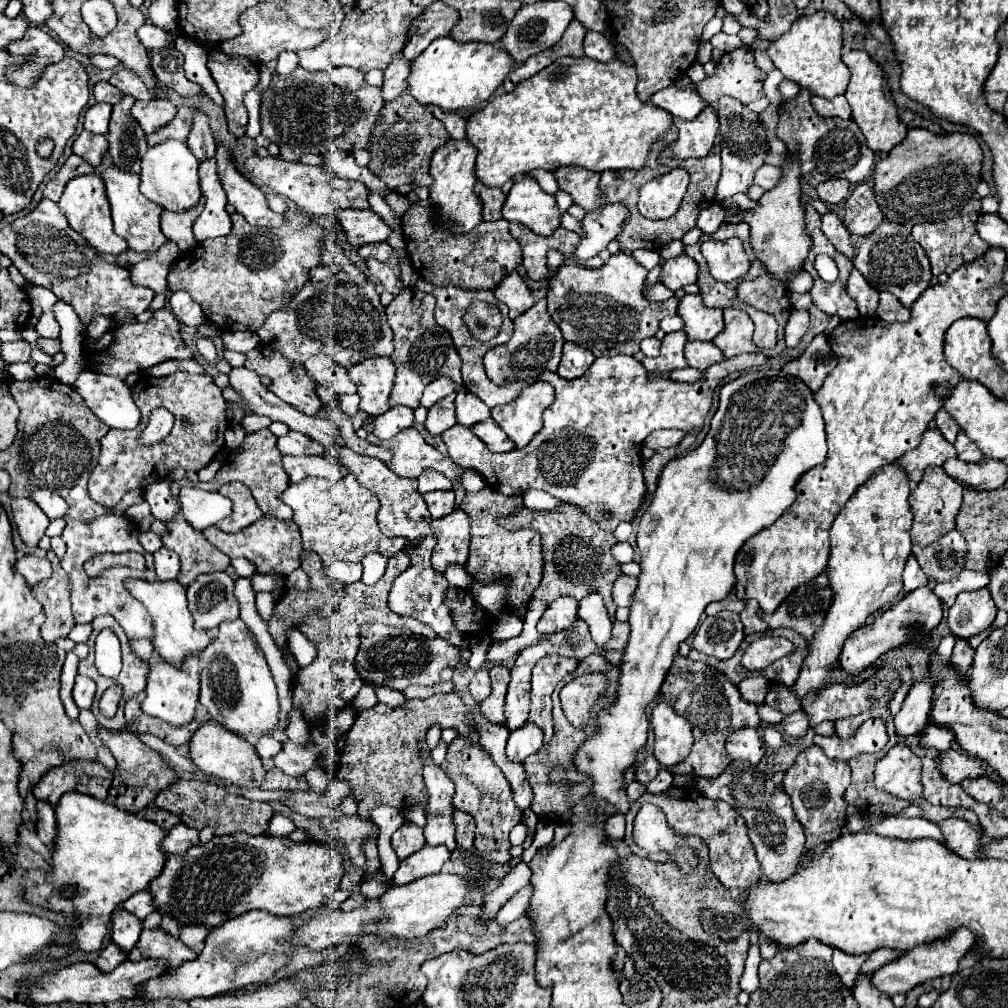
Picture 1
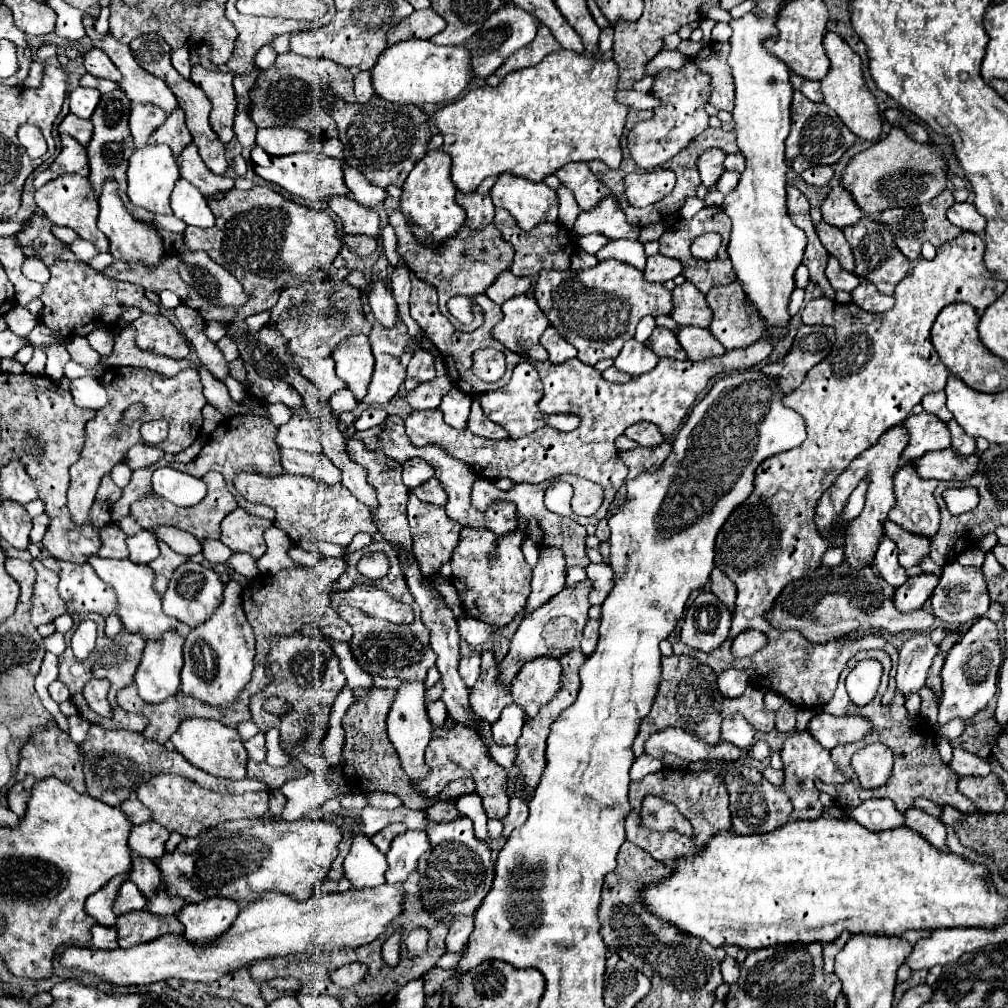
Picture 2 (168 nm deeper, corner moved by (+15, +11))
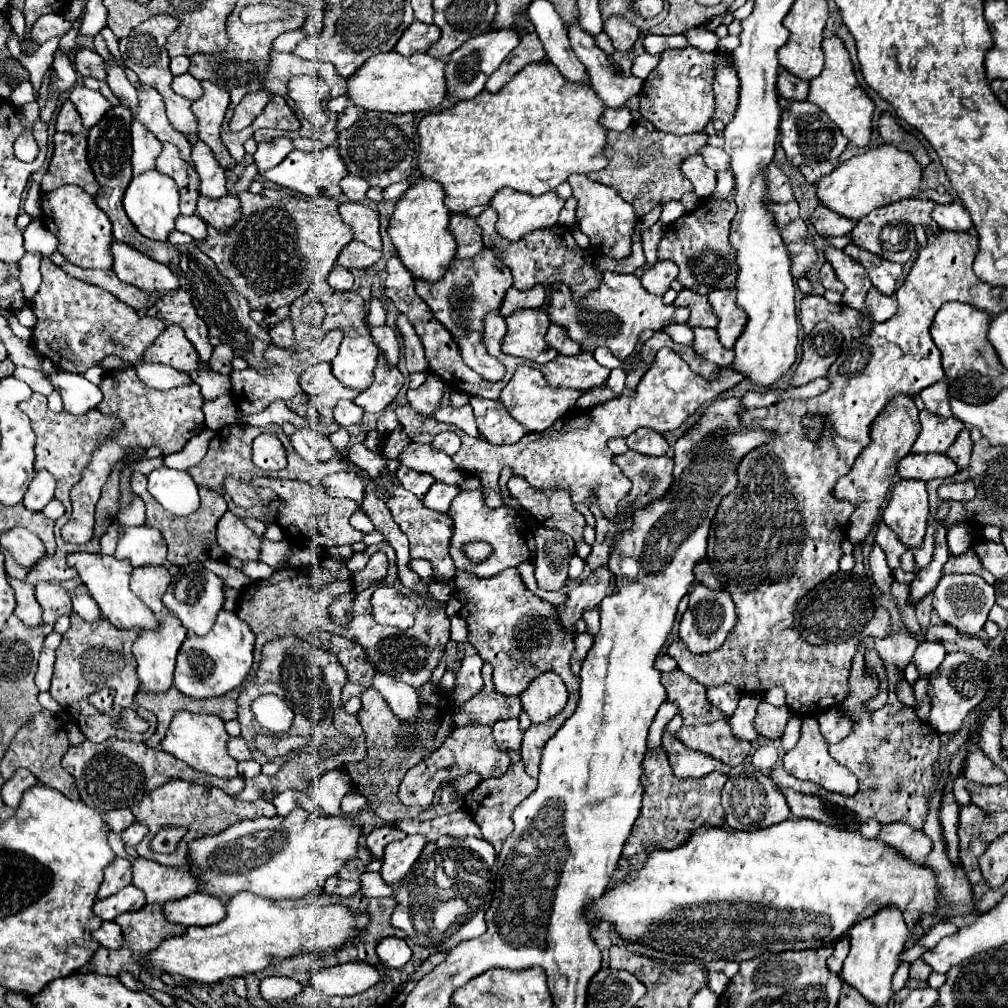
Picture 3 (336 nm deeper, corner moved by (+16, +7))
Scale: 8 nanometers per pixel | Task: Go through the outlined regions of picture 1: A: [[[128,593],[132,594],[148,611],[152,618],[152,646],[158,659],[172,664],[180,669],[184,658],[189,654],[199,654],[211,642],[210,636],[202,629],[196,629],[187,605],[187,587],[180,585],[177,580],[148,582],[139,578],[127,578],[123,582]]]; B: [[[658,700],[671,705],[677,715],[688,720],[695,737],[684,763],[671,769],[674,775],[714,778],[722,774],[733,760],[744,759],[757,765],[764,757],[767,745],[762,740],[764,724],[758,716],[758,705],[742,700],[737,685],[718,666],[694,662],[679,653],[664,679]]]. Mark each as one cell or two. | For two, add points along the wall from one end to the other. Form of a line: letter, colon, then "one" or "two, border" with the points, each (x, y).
A: one
B: two, border (760, 730), (752, 726), (745, 726), (732, 731), (727, 736), (724, 747), (732, 760)

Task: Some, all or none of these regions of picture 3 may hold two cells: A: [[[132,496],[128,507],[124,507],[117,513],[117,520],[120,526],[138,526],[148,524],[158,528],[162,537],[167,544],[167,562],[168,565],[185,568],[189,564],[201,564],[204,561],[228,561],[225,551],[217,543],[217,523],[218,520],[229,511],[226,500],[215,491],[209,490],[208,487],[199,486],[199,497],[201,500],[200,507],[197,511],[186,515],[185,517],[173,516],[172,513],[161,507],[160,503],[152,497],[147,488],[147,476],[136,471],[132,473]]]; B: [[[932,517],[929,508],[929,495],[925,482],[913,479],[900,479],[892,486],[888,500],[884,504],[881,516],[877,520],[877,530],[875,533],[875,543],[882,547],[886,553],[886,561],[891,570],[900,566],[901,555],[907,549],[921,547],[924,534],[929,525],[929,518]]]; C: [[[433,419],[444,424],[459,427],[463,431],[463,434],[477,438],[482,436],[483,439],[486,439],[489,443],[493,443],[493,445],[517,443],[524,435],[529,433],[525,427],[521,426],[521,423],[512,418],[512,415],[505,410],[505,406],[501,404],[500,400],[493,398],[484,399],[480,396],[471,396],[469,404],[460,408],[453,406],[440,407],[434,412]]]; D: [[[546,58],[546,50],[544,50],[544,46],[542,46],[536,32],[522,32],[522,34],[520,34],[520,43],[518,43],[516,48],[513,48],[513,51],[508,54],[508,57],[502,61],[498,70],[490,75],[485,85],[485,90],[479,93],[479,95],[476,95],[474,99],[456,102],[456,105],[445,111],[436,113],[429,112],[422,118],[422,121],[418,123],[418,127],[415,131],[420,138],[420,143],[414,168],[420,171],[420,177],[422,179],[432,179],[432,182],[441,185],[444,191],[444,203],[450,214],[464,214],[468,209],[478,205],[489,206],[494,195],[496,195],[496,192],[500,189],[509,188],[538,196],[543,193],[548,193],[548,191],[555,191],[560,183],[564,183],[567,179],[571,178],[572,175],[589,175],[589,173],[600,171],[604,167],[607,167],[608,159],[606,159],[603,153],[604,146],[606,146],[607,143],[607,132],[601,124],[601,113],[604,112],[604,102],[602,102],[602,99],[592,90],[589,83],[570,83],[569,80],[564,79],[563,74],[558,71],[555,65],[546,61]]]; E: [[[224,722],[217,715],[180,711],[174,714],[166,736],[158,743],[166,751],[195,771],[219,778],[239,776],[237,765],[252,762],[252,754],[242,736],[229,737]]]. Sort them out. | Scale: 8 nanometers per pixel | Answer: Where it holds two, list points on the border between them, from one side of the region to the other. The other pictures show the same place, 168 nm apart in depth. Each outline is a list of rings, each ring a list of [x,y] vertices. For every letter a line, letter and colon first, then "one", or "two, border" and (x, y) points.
A: two, border (133, 492), (143, 500), (145, 523)
B: two, border (879, 519), (894, 533), (907, 548)
C: two, border (469, 403), (476, 426), (481, 435)
D: two, border (545, 61), (536, 61), (528, 64), (496, 92), (484, 90)
E: two, border (230, 737), (226, 741), (226, 750), (239, 763)

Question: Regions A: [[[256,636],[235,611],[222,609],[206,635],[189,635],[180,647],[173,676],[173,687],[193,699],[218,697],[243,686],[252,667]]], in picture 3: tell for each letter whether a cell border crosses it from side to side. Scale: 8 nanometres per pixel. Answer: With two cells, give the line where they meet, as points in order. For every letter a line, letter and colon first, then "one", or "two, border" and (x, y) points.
A: one

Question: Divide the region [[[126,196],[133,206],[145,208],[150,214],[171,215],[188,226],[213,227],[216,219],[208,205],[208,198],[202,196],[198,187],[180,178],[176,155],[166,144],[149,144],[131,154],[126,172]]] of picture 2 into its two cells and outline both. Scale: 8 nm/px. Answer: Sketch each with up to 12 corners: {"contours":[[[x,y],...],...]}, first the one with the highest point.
{"contours":[[[166,144],[131,154],[126,196],[150,214],[171,215],[180,178]],[[186,179],[175,182],[170,205],[188,226],[216,223],[208,198]]]}

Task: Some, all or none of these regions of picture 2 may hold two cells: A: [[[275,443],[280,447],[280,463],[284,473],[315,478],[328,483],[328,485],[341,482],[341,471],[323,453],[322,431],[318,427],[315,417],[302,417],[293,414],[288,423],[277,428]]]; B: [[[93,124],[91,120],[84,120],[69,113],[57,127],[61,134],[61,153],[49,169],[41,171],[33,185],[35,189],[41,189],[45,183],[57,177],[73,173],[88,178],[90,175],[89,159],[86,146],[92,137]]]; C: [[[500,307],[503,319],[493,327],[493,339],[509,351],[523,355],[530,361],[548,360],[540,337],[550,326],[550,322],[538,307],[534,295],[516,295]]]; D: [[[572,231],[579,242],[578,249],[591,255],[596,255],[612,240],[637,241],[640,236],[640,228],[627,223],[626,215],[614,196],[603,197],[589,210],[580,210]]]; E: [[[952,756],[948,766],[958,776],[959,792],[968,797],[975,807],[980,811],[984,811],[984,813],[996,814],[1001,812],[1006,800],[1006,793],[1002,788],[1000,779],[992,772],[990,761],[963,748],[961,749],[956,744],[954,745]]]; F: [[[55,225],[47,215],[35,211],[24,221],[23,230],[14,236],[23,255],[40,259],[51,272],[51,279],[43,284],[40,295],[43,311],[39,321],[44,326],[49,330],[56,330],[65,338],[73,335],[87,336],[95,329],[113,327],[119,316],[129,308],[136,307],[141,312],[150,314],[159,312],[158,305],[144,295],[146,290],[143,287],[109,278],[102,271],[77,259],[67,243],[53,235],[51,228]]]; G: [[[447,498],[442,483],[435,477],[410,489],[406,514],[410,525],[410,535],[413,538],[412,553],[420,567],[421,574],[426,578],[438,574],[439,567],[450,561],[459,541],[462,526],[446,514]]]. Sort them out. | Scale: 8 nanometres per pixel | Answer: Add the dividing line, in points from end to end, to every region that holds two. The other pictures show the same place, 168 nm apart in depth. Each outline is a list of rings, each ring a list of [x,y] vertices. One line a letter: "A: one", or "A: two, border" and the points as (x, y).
A: two, border (280, 448), (291, 447), (306, 450), (309, 453), (322, 453)
B: two, border (61, 134), (68, 134), (85, 146)
C: one
D: two, border (577, 237), (594, 232), (604, 234), (611, 240)
E: two, border (992, 772), (985, 776), (965, 775), (958, 778)
F: one
G: two, border (410, 492), (423, 501), (444, 506)

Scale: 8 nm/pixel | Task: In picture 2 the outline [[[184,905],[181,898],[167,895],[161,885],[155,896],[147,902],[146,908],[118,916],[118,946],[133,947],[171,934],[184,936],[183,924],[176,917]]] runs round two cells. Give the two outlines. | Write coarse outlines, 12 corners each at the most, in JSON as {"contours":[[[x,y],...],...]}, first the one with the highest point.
{"contours":[[[161,885],[146,910],[157,917],[177,916],[181,898],[167,895]],[[146,908],[119,915],[122,948],[165,935],[184,936],[176,916],[152,915]]]}

